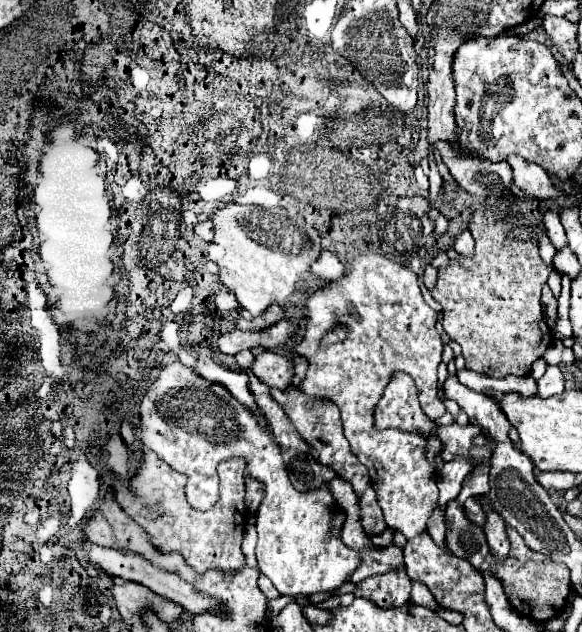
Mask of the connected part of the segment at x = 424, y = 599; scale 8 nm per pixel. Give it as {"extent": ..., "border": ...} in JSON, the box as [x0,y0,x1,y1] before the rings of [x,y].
{"extent":[412,581,438,609],"border":[[[412,581],[412,603],[416,605],[424,605],[424,607],[430,607],[430,609],[438,609],[438,603],[434,601],[432,593],[420,583],[420,581]]]}

